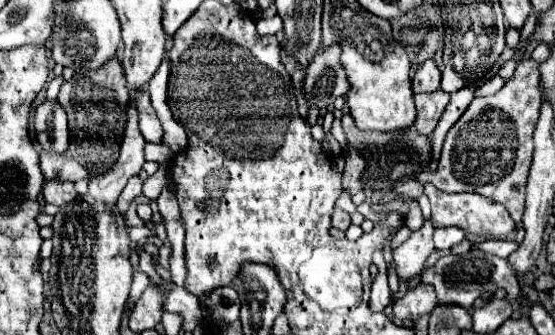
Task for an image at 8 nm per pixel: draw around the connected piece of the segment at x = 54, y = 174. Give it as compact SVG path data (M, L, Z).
M40 153L40 167L42 173L48 179L56 181L78 181L78 179L88 179L88 171L74 159L56 155L56 153Z

